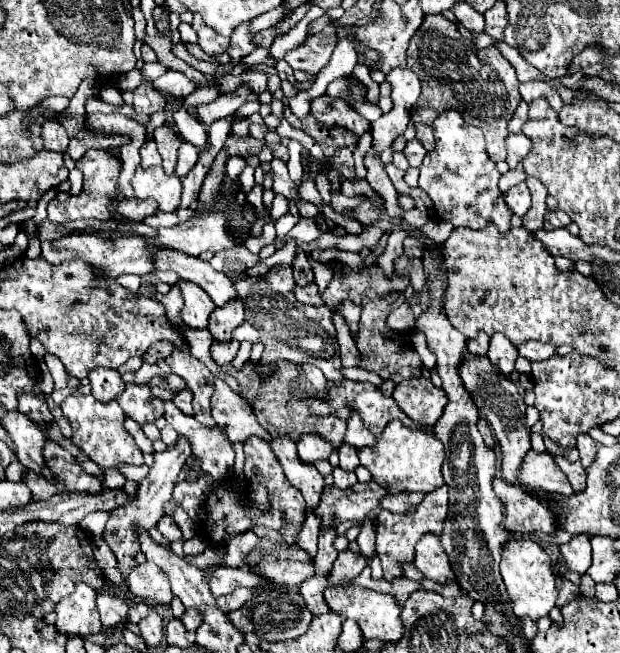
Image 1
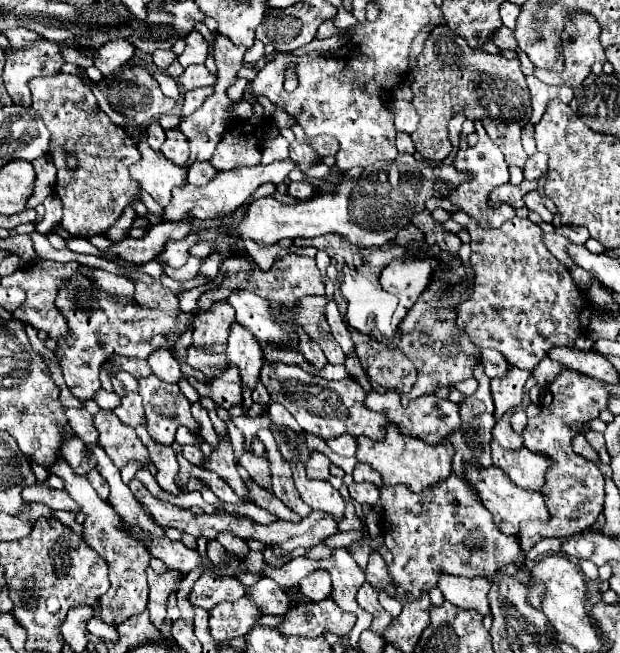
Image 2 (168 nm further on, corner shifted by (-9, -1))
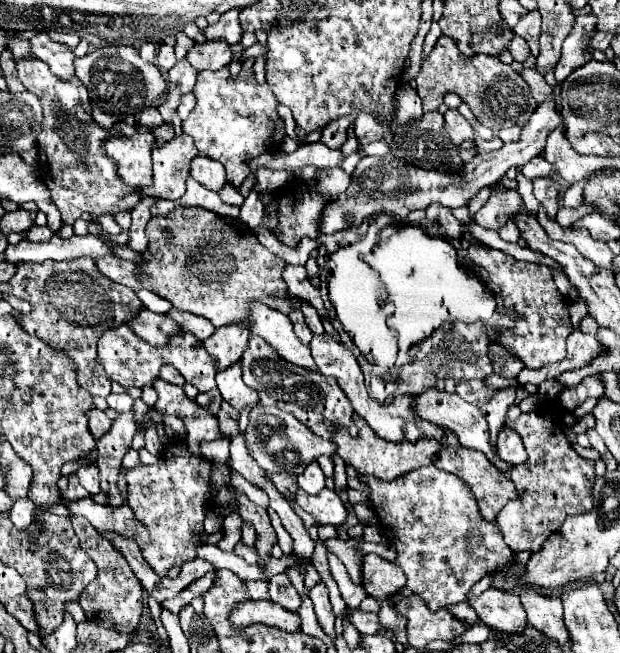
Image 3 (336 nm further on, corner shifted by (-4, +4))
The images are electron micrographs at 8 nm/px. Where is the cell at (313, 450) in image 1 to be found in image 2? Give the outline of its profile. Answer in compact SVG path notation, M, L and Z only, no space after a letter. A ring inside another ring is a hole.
M312 453L310 461L306 463L306 475L310 479L320 479L320 481L328 481L330 479L330 459L324 453Z

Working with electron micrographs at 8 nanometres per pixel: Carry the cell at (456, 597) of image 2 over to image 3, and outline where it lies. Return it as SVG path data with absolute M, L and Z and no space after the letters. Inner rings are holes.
M489 588L477 598L467 600L477 612L479 620L493 630L503 632L521 632L527 626L527 618L519 596L499 588Z

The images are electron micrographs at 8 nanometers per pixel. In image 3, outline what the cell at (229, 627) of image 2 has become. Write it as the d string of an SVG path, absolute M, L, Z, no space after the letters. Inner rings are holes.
M245 600L235 604L229 614L229 622L237 630L255 622L269 624L287 632L295 632L301 628L301 620L297 614L287 612L269 600Z

